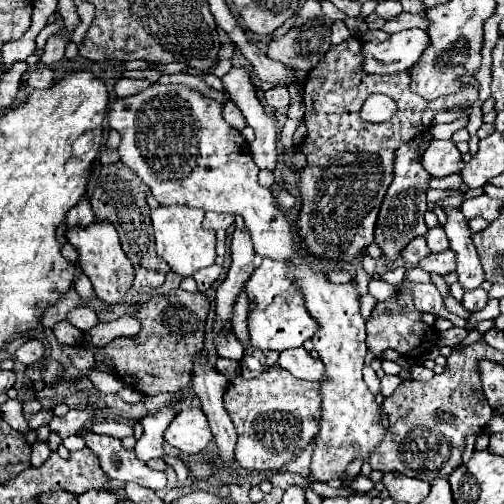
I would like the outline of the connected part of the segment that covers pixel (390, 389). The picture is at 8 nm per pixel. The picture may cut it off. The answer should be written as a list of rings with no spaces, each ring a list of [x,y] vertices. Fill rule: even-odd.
[[[385,375],[381,378],[380,392],[383,397],[387,398],[393,394],[397,386],[401,383],[399,376]]]

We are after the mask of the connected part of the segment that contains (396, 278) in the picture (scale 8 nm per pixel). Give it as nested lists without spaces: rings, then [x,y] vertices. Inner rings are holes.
[[[398,267],[383,274],[381,279],[385,280],[385,282],[389,282],[389,284],[393,286],[397,286],[403,280],[406,271],[406,267]]]

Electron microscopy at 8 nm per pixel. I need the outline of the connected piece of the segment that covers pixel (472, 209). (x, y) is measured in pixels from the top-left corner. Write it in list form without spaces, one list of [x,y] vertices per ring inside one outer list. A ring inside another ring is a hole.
[[[487,194],[477,196],[477,198],[469,198],[461,204],[461,212],[465,214],[465,218],[473,218],[473,216],[481,216],[487,222],[493,222],[503,208],[503,200],[495,200],[489,198]]]

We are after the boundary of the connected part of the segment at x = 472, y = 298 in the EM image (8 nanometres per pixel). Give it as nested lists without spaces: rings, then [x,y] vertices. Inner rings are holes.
[[[477,288],[477,290],[471,290],[471,292],[467,292],[463,296],[463,306],[469,312],[479,312],[479,310],[483,310],[487,306],[487,300],[489,300],[487,292],[483,288]]]

